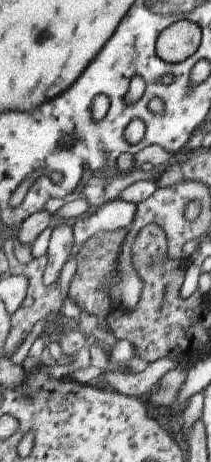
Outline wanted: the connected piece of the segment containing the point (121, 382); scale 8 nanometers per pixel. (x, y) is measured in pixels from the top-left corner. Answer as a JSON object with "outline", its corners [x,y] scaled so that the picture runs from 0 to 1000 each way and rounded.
{"outline":[[[763,775],[711,786],[673,805],[640,810],[602,801],[559,801],[559,805],[488,812],[483,823],[564,851],[673,864],[725,838],[739,838],[777,810],[796,810],[815,797],[834,794],[839,788],[825,779]]]}

